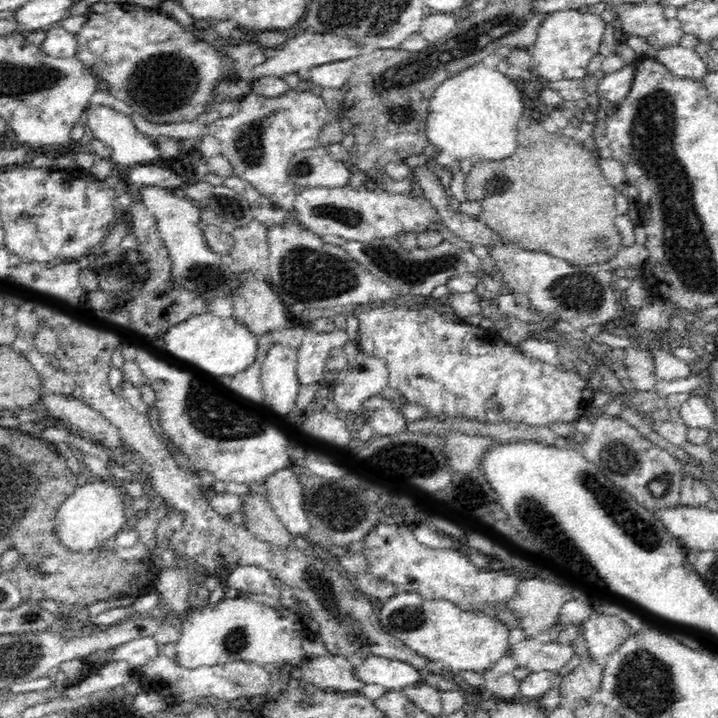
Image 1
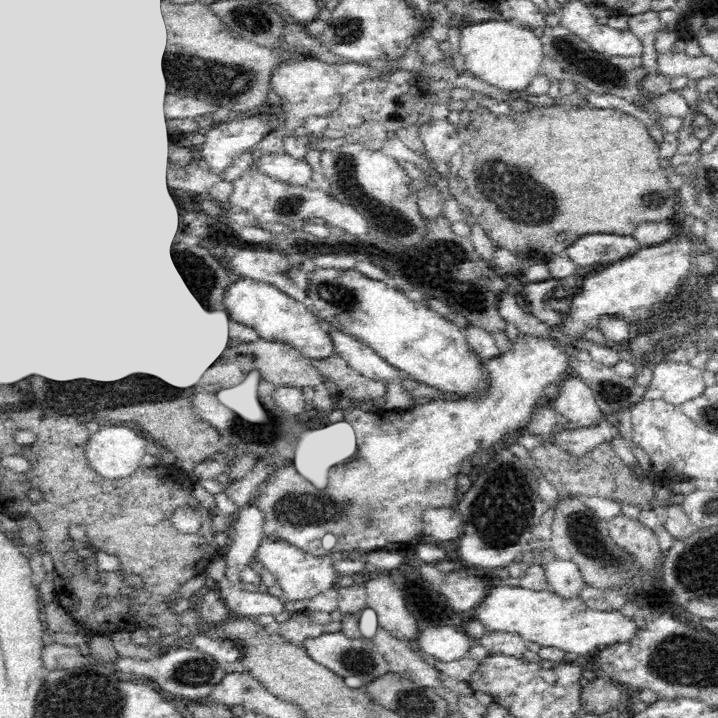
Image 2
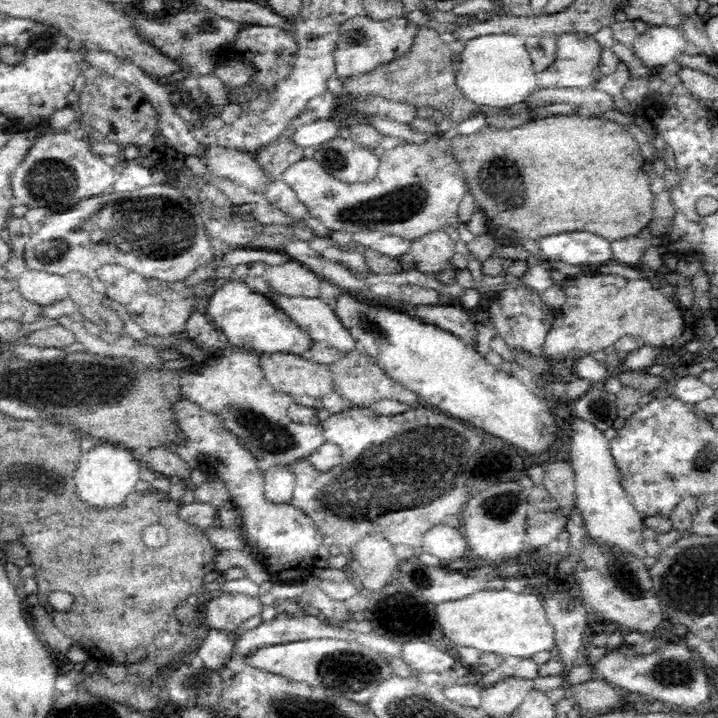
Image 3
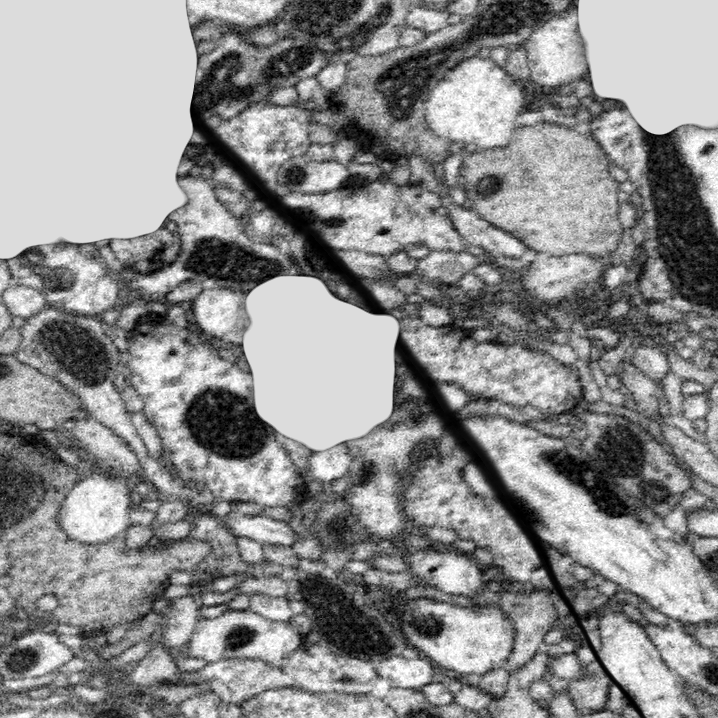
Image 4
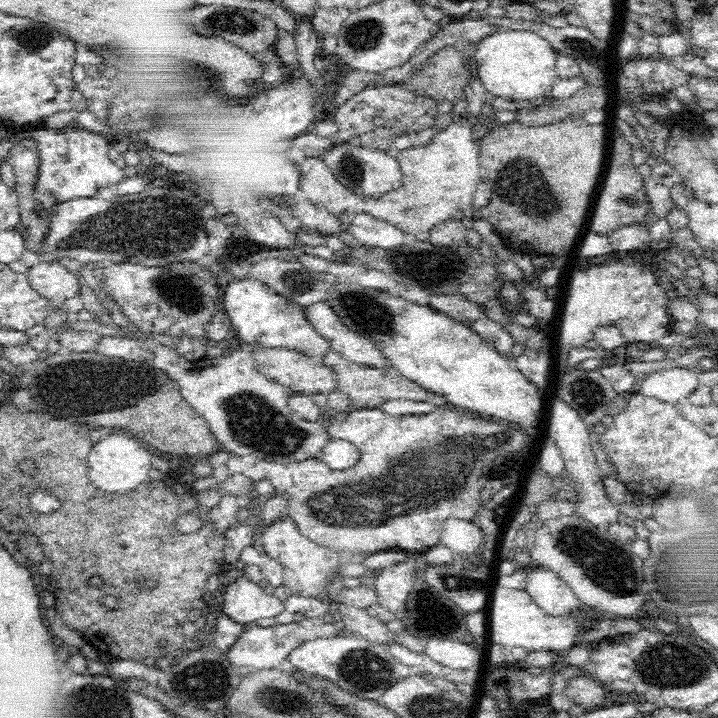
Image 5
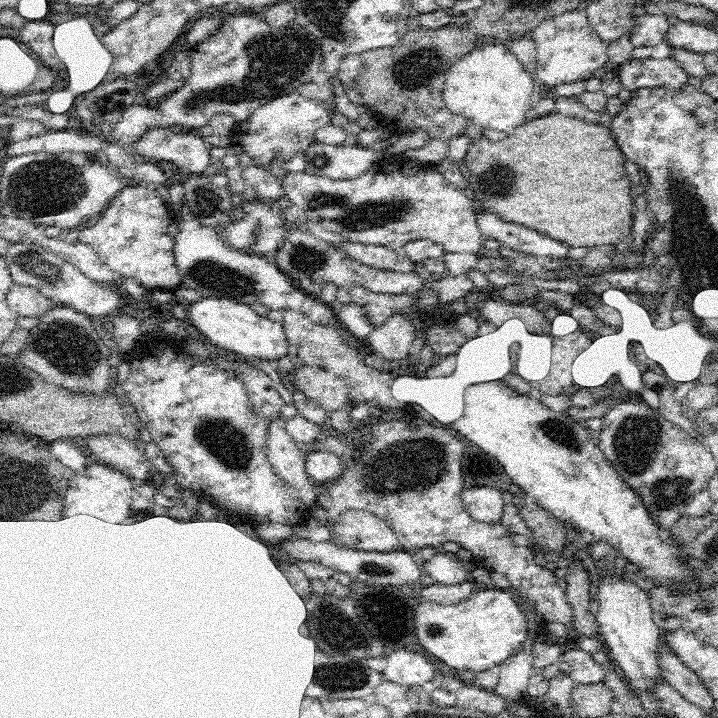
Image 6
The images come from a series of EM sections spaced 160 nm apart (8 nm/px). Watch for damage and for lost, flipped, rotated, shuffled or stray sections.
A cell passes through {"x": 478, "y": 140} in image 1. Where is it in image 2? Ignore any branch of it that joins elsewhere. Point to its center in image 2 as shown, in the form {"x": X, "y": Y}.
{"x": 506, "y": 54}

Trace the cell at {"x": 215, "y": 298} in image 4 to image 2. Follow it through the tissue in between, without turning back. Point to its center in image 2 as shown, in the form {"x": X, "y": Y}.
{"x": 257, "y": 303}

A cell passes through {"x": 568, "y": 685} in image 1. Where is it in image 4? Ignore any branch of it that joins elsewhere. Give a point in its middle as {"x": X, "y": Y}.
{"x": 591, "y": 695}

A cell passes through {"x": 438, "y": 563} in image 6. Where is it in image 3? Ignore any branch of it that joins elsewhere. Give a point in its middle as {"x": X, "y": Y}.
{"x": 447, "y": 543}

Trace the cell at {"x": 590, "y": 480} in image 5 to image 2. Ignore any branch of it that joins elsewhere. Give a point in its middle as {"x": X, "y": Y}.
{"x": 575, "y": 400}

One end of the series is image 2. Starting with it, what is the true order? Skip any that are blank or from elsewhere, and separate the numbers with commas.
2, 5, 3, 6, 4, 1

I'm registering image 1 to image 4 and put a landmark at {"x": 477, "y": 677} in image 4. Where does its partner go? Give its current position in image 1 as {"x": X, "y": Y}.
{"x": 477, "y": 669}

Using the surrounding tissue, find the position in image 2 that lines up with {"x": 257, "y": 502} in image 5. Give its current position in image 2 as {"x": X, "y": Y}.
{"x": 248, "y": 500}

